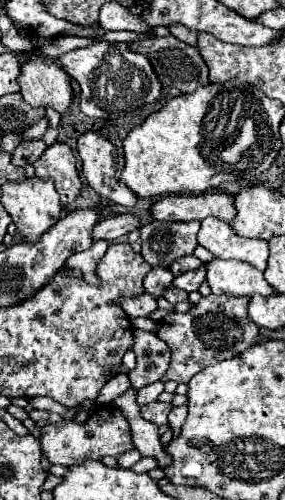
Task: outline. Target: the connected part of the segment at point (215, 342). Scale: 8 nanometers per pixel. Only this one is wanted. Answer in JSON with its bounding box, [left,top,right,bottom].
[156,295,258,383]

